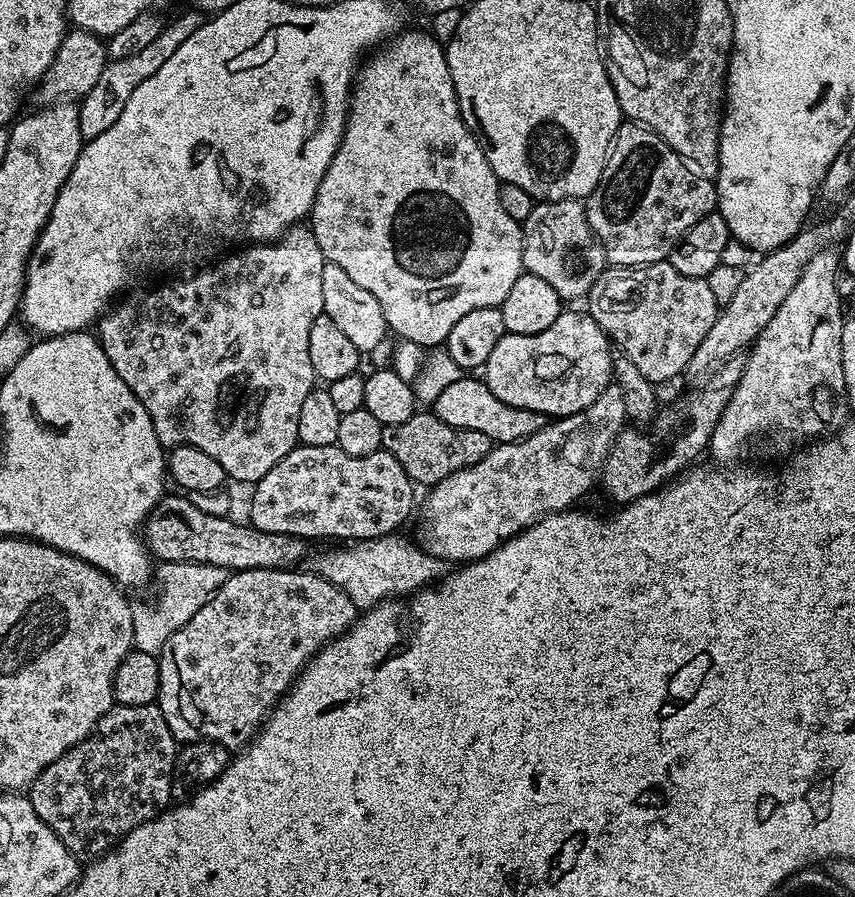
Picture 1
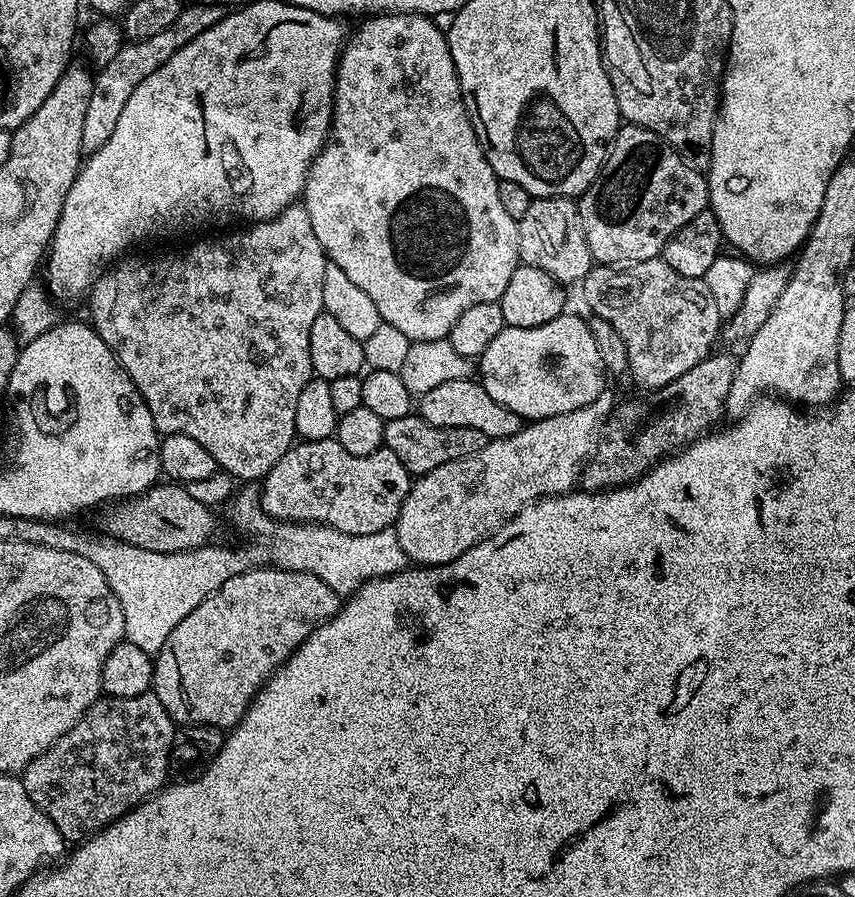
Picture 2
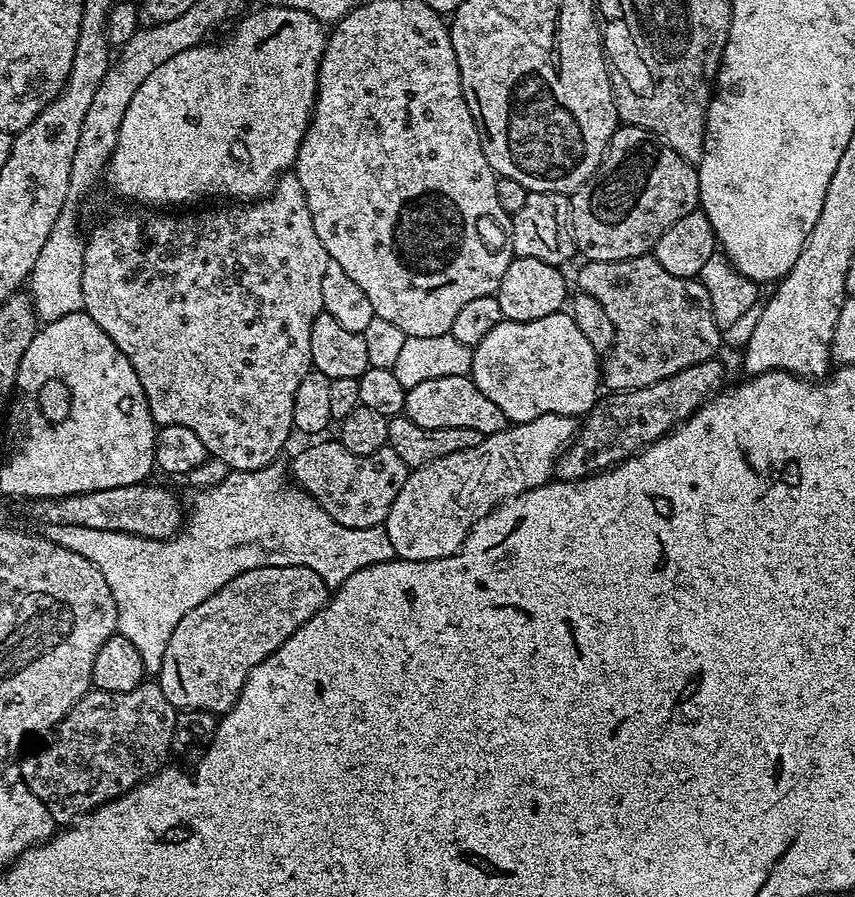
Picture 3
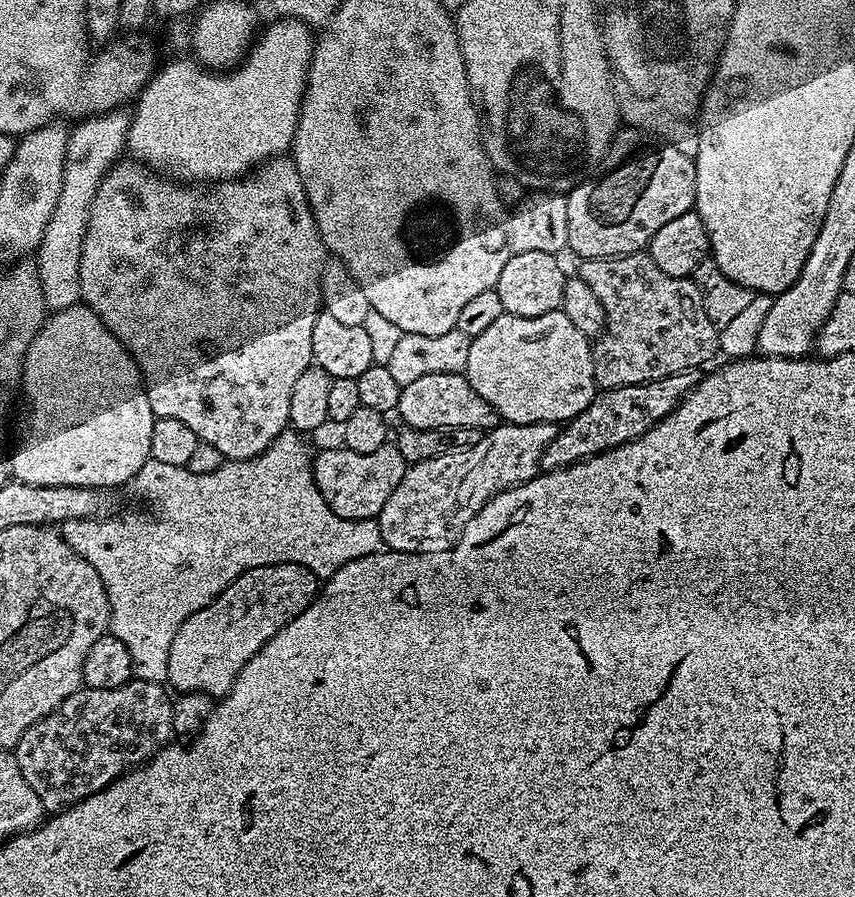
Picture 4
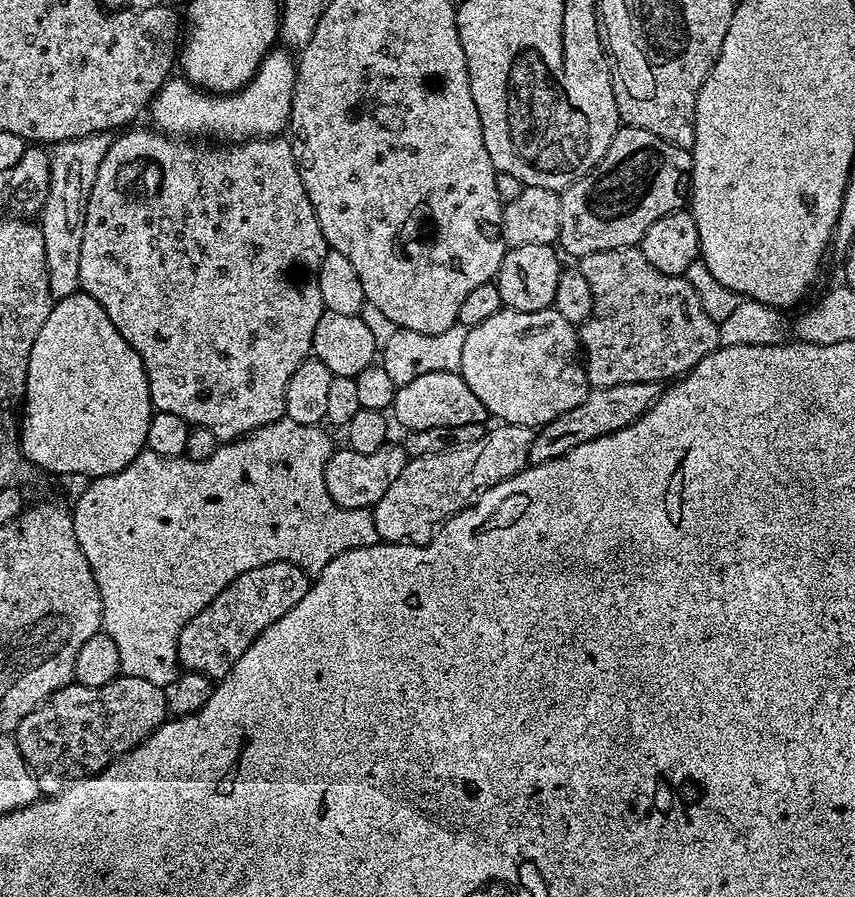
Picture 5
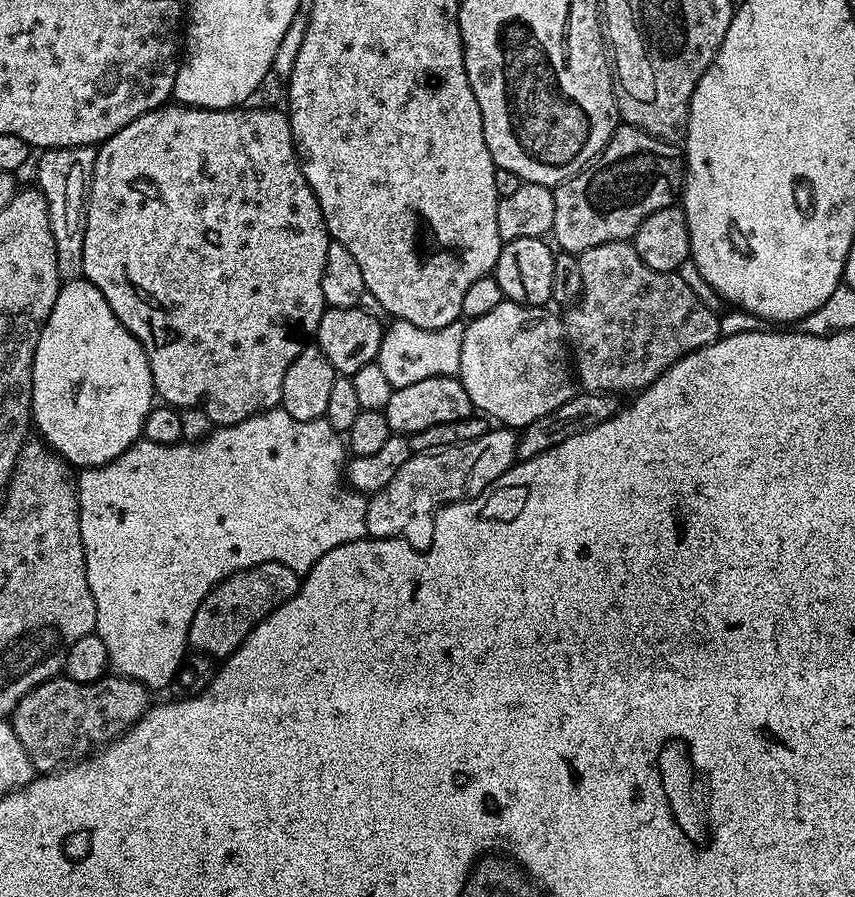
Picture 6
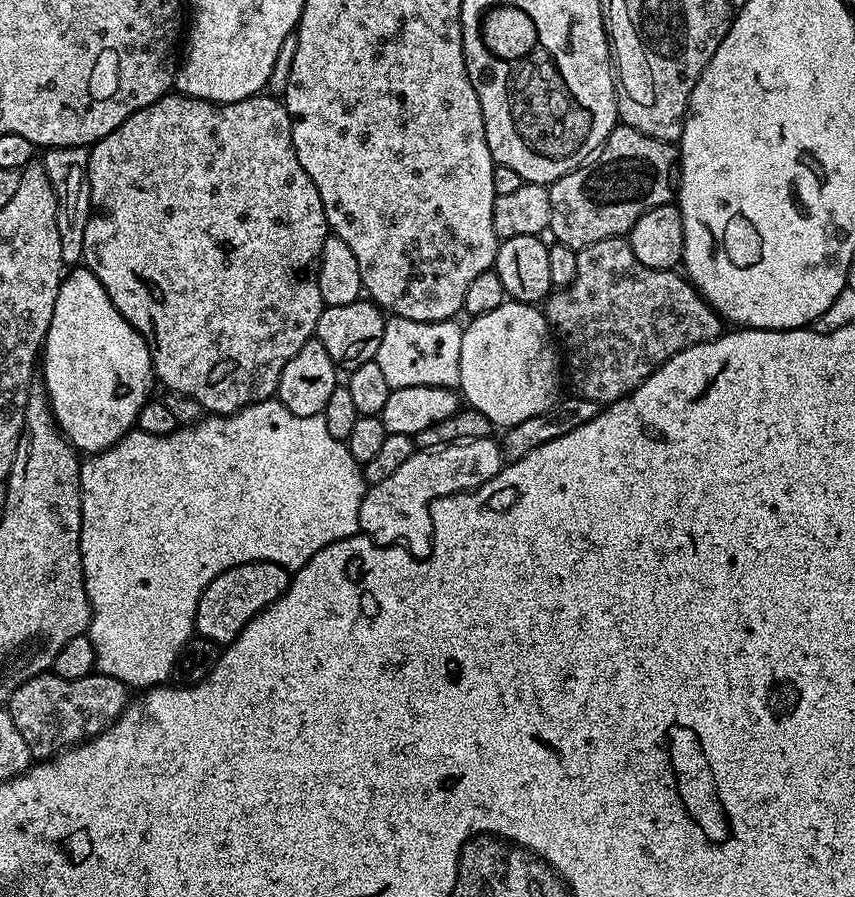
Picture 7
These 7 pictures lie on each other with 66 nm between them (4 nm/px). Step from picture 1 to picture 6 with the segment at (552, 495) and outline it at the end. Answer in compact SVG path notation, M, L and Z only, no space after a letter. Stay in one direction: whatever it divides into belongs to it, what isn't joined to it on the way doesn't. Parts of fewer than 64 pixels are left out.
M496 426L482 438L469 444L457 444L454 452L460 455L460 484L454 477L448 476L446 469L440 465L439 455L412 454L402 466L402 470L382 491L375 493L368 500L366 526L368 536L377 540L399 538L412 548L427 550L432 545L436 513L445 504L457 499L456 491L464 498L477 496L489 488L506 470L510 470L516 459L517 433L507 426Z

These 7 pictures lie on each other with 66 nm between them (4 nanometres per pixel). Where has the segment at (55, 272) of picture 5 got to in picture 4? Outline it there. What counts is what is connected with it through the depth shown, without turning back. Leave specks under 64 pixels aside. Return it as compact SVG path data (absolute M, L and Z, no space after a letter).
M117 106L106 112L99 112L96 116L83 117L77 124L80 125L69 131L66 142L66 163L62 170L62 192L58 194L58 206L54 206L54 214L50 214L50 222L46 222L42 242L34 253L34 263L42 282L44 307L52 312L60 312L81 303L80 263L90 206L102 178L125 151L132 116L127 107Z

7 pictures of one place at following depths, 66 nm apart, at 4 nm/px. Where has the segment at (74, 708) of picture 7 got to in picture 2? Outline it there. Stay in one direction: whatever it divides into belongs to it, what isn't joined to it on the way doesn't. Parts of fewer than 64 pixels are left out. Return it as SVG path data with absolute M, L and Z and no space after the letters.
M153 691L146 694L138 694L138 698L104 696L92 703L86 710L86 714L82 714L80 721L66 734L62 734L62 738L58 738L58 742L54 742L54 746L47 748L42 755L34 758L25 766L22 773L24 789L28 797L34 802L34 806L38 806L38 810L42 810L42 814L46 814L46 818L50 818L50 822L54 822L54 826L58 827L59 833L63 835L66 842L83 841L93 833L99 832L105 824L124 816L130 809L135 808L137 804L140 804L150 796L155 796L161 788L165 787L166 781L169 779L167 776L172 758L172 739L175 738L177 731L177 725L170 718L166 706L162 706L162 702L158 702L158 698Z

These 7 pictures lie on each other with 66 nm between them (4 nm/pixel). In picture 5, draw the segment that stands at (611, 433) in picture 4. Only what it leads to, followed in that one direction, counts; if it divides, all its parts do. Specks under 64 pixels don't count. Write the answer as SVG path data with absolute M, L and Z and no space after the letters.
M630 382L622 386L606 386L592 388L581 404L574 406L574 410L566 410L566 414L558 414L554 422L544 425L533 435L530 442L529 465L545 464L559 456L565 456L574 446L582 446L582 442L590 442L602 438L611 432L622 430L630 426L652 403L660 397L662 388L659 383Z

